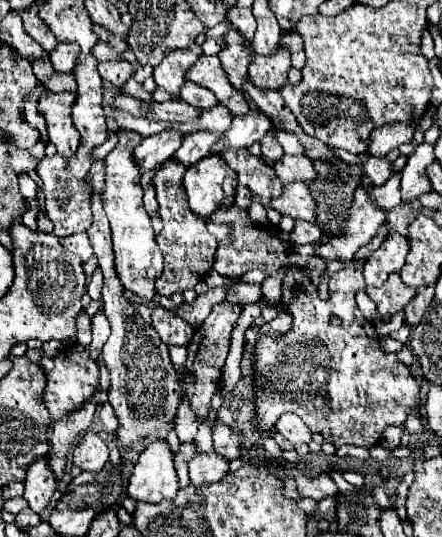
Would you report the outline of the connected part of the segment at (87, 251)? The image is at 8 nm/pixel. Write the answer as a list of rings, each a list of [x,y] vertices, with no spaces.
[[[83,231],[83,233],[75,233],[75,235],[69,235],[67,239],[61,239],[61,243],[69,249],[69,251],[75,251],[75,255],[79,255],[83,261],[89,261],[93,257],[93,247],[89,243],[89,235]]]

